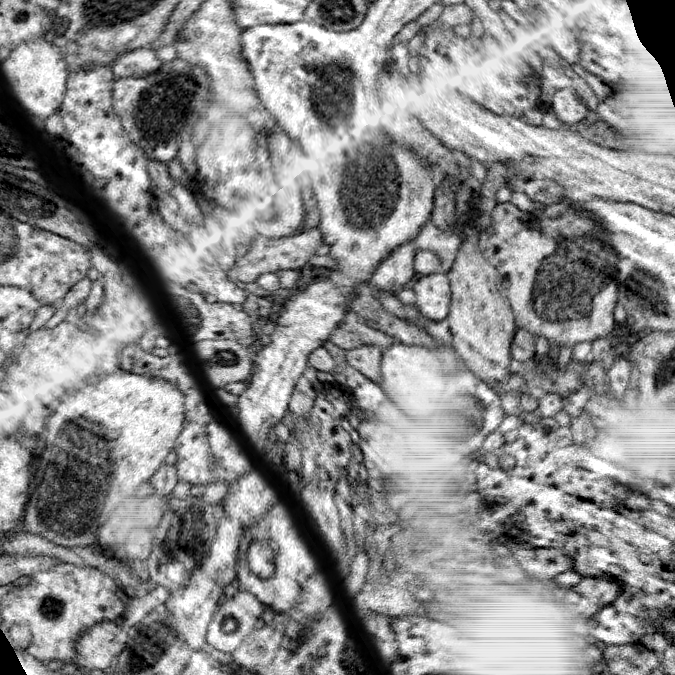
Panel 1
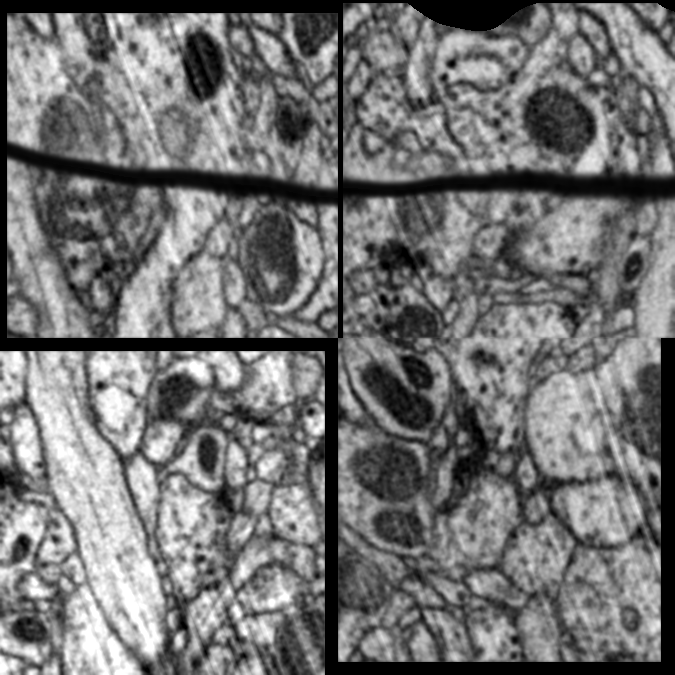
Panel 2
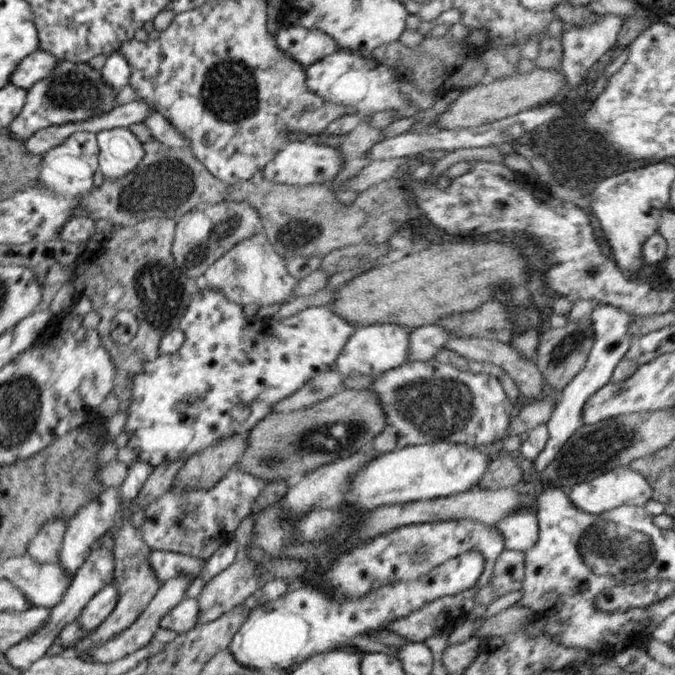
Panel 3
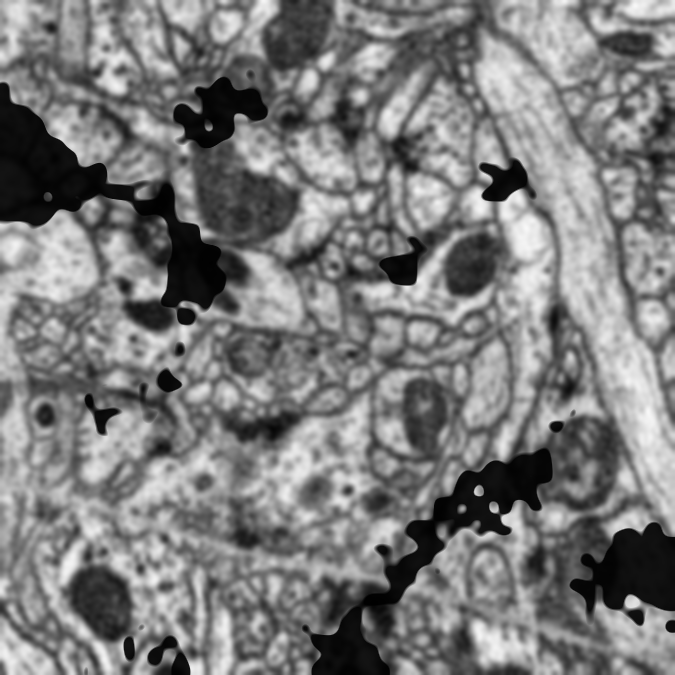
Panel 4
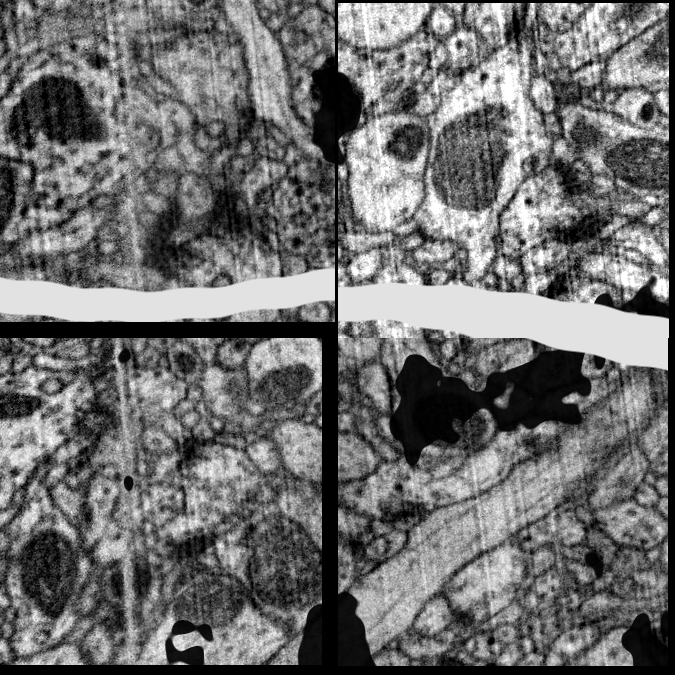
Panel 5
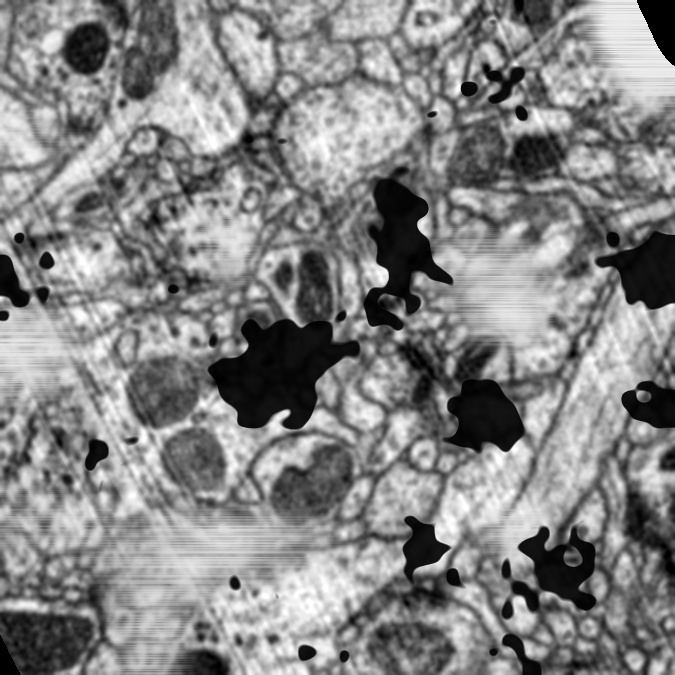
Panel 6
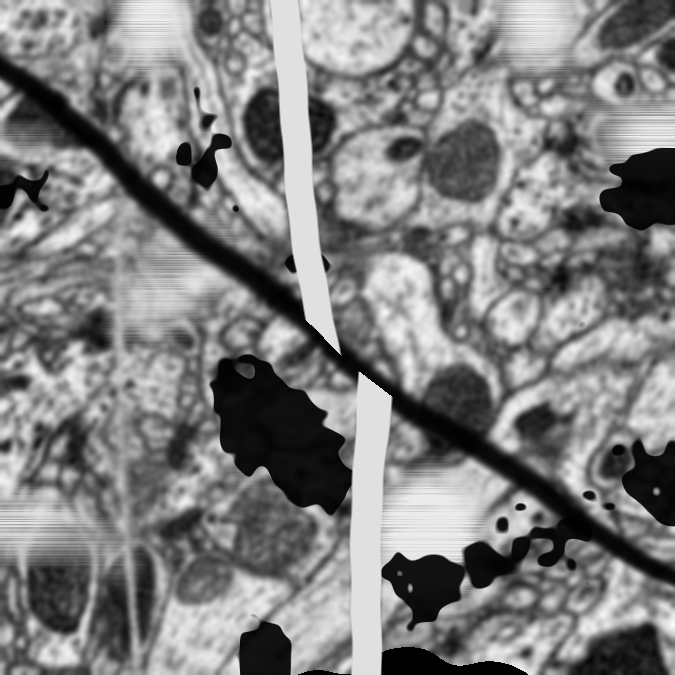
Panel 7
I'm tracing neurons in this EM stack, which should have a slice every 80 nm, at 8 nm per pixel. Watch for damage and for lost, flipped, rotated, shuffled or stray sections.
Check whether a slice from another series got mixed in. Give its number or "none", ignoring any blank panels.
3

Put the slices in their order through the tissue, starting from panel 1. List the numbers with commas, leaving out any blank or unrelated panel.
1, 7, 5, 4, 2, 6

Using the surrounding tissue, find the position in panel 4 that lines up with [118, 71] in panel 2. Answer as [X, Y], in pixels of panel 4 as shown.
[548, 632]

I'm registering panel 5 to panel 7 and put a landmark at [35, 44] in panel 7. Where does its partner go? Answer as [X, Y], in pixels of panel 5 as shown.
[72, 5]

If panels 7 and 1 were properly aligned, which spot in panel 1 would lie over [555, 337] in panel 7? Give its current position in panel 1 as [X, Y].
[255, 158]

